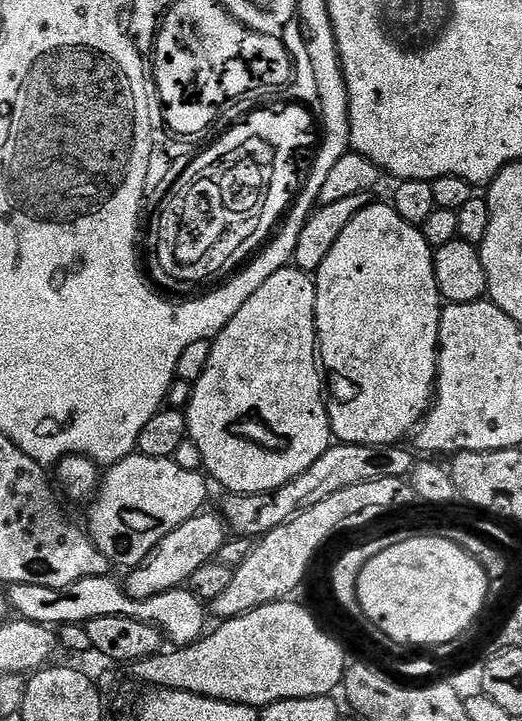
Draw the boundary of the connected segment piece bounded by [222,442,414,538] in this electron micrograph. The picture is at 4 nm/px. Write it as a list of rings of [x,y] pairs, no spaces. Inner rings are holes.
[[[333,443],[332,447],[326,450],[326,454],[322,454],[322,458],[318,458],[318,462],[310,466],[310,470],[302,470],[298,478],[286,482],[286,486],[278,486],[278,490],[258,494],[225,495],[222,519],[235,535],[249,538],[265,536],[270,534],[270,530],[293,520],[299,512],[310,510],[310,506],[318,506],[318,502],[330,498],[330,494],[338,494],[338,490],[358,486],[358,482],[374,482],[378,478],[405,479],[411,473],[414,456],[404,447],[403,443],[386,446]]]

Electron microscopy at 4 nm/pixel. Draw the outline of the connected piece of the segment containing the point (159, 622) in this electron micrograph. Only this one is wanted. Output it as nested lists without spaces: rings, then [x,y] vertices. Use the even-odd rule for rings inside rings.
[[[111,575],[82,578],[70,586],[55,588],[54,586],[30,586],[29,584],[14,584],[7,589],[6,595],[11,611],[19,619],[61,626],[63,624],[85,625],[94,618],[107,616],[129,616],[141,620],[160,629],[165,637],[172,639],[176,646],[193,644],[205,635],[204,623],[210,620],[206,611],[205,601],[198,599],[187,587],[175,588],[162,594],[154,594],[152,598],[135,600],[124,588],[119,579],[112,580]]]

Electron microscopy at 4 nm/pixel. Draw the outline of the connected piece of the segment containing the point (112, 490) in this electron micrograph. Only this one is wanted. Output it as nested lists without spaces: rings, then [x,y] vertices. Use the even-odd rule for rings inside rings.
[[[133,454],[105,472],[108,473],[101,484],[99,481],[90,504],[87,531],[109,565],[116,567],[117,564],[123,570],[139,568],[150,550],[154,550],[170,530],[178,530],[182,522],[200,515],[207,505],[204,503],[208,500],[209,481],[205,473],[182,470],[175,458]]]

